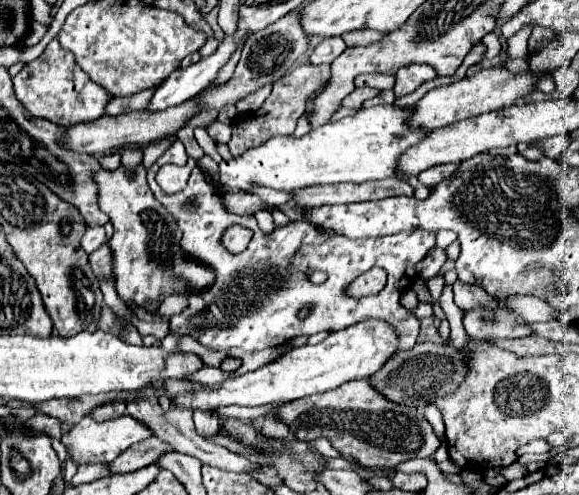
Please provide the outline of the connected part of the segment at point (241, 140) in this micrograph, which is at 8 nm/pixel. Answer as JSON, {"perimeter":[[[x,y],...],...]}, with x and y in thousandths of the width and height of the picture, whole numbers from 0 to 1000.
{"perimeter":[[[525,129],[525,133],[511,133],[504,137],[494,154],[487,154],[473,174],[466,194],[459,198],[463,206],[463,226],[459,230],[428,230],[418,234],[411,242],[401,246],[401,279],[394,287],[401,315],[408,319],[411,311],[421,311],[425,303],[449,295],[453,287],[463,287],[470,275],[480,271],[504,271],[511,259],[511,242],[525,230],[528,222],[528,202],[560,174],[560,166],[570,158],[570,129]]]}

